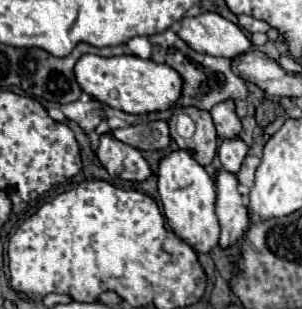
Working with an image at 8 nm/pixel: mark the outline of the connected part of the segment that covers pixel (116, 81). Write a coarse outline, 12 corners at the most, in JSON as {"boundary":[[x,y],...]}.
{"boundary":[[83,55],[81,89],[133,115],[171,109],[183,77],[135,55]]}

